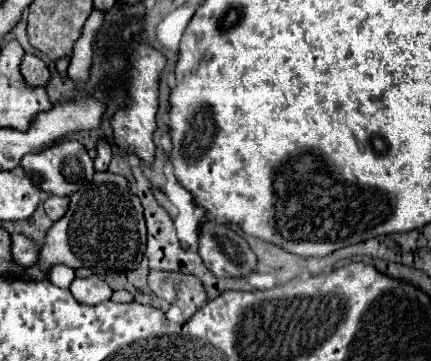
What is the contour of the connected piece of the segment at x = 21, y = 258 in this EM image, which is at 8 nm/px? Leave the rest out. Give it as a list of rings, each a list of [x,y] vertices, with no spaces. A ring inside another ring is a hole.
[[[12,235],[12,261],[20,267],[34,265],[38,259],[38,247],[24,235]]]

